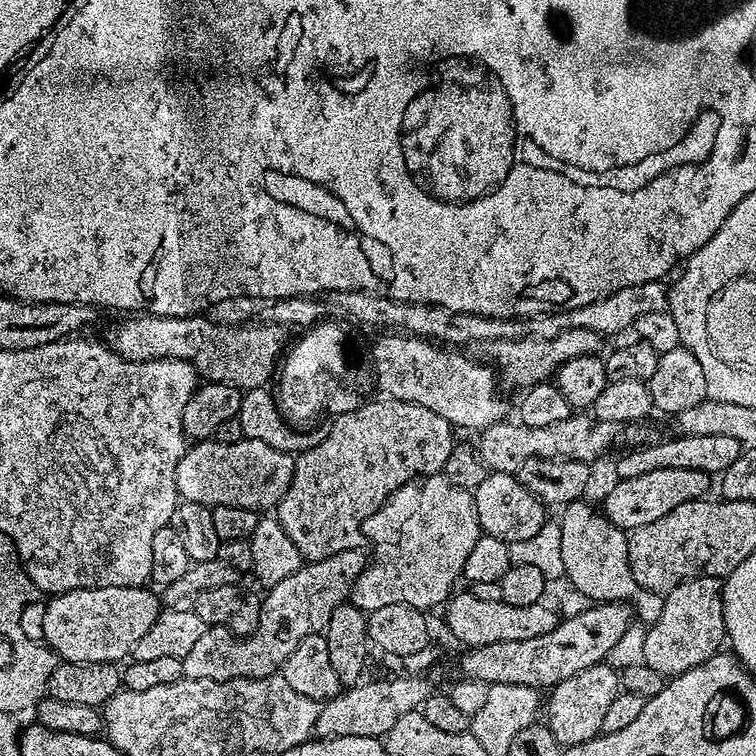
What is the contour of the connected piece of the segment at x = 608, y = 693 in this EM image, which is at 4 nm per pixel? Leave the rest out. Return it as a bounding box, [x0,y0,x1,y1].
[546,662,621,746]

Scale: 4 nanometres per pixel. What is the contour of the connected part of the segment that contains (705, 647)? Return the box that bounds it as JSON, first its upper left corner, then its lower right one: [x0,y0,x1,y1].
[644,576,725,678]

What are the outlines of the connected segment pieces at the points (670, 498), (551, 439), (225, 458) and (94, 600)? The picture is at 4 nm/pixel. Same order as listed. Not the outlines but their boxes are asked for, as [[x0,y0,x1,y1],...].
[[602,470,714,530],[478,414,617,474],[176,439,293,510],[39,586,161,664]]

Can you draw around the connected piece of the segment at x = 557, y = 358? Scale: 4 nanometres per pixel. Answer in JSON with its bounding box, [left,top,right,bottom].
[483,328,602,390]

